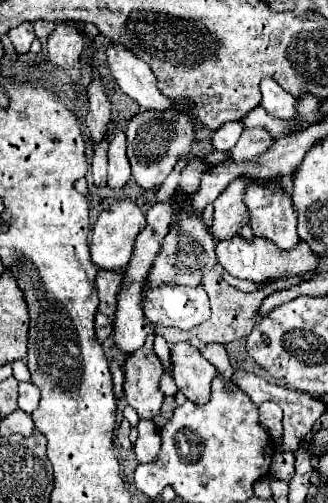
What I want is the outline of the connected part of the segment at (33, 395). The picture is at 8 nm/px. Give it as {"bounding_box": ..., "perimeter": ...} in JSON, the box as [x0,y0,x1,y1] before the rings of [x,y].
{"bounding_box":[19,381,41,413],"perimeter":[[[31,381],[29,383],[19,383],[19,407],[25,413],[33,413],[39,405],[39,399],[41,399],[39,387],[35,387]]]}

